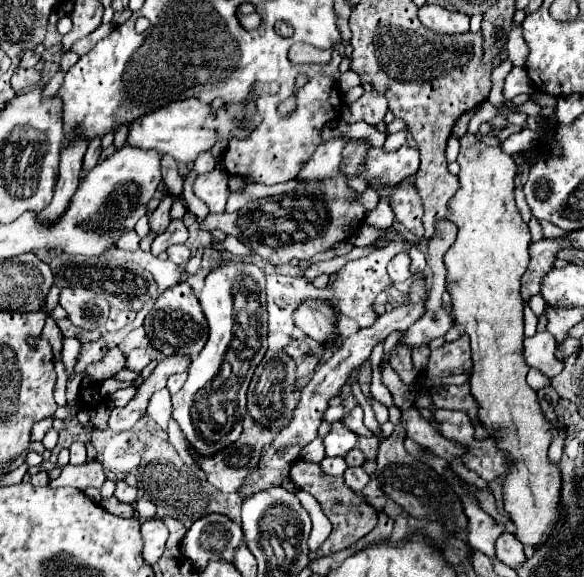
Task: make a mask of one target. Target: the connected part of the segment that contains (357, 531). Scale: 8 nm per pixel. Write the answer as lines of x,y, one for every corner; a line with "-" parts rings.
299,459
297,463
293,463
289,477
291,477
291,481
293,481
299,489
311,493
311,495
319,501
321,509
325,511
325,515
327,515
329,521
333,523
331,535
325,539
325,543
323,543
317,551
311,553
311,559
319,559
319,557
331,555
331,553
335,553
335,551
347,549
347,547
355,545
361,537
365,537
365,535
375,527
375,523
377,523
377,511
375,511
369,503
365,503
365,499
363,499
361,495
357,495
357,493
351,491
349,487
345,487
343,477
325,475
317,463
309,463
309,461
303,461
303,459

